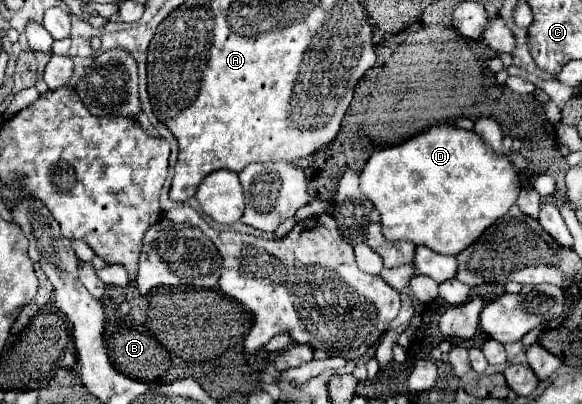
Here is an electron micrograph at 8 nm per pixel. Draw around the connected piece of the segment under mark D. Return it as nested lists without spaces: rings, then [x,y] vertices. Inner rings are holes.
[[[435,125],[399,145],[373,153],[361,173],[361,191],[373,201],[375,209],[379,209],[383,235],[387,239],[405,239],[443,255],[457,255],[517,201],[519,177],[513,163],[507,157],[497,155],[475,131]]]

